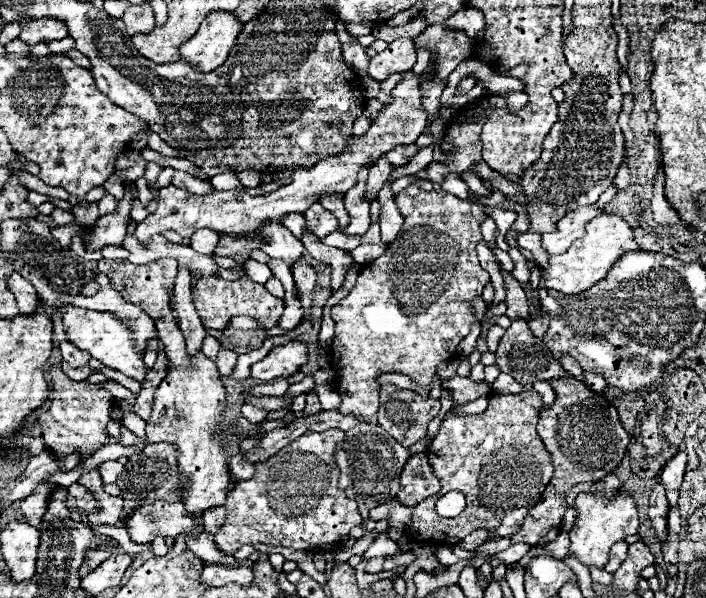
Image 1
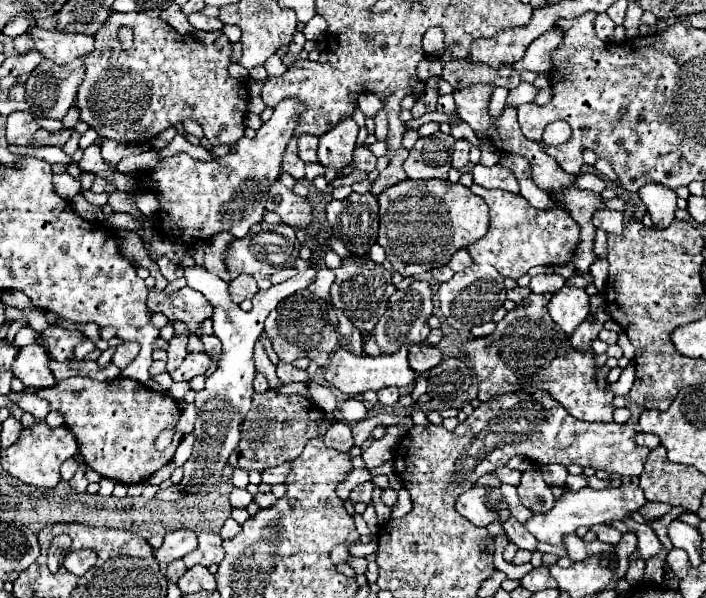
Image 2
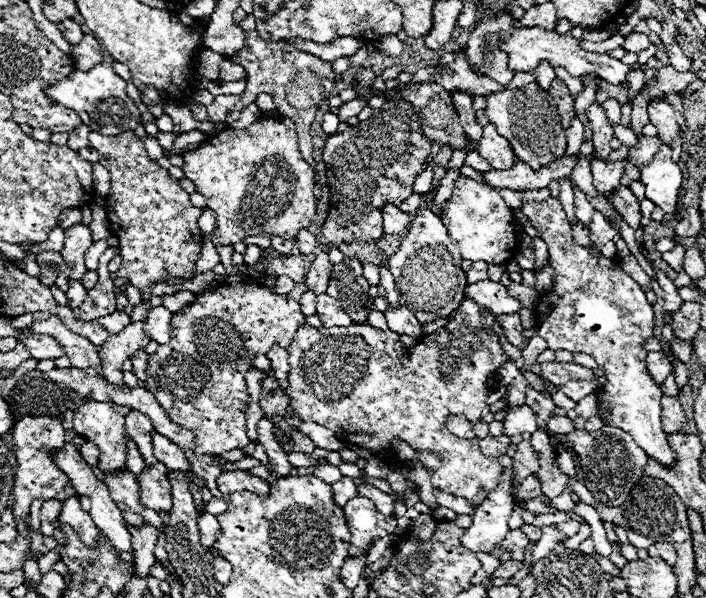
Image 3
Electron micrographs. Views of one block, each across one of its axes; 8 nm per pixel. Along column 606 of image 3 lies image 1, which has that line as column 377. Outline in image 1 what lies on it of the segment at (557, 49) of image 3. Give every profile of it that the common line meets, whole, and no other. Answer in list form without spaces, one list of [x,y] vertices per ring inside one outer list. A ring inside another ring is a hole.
[[[398,38],[388,44],[386,50],[378,52],[378,56],[370,58],[368,76],[376,82],[384,82],[392,74],[402,74],[412,70],[416,64],[416,50],[412,38]]]

